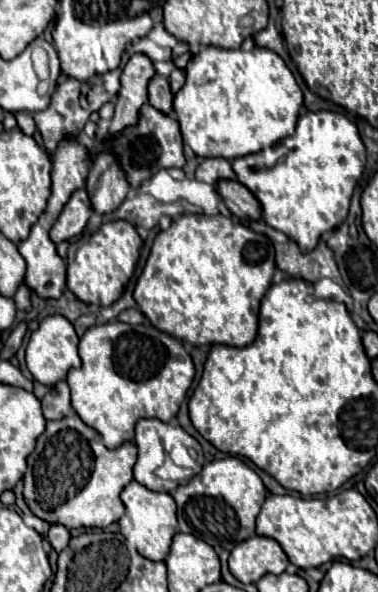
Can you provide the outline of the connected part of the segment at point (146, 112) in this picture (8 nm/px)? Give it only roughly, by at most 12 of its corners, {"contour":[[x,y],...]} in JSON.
{"contour":[[142,105],[138,123],[96,135],[132,189],[184,167],[176,117]]}

